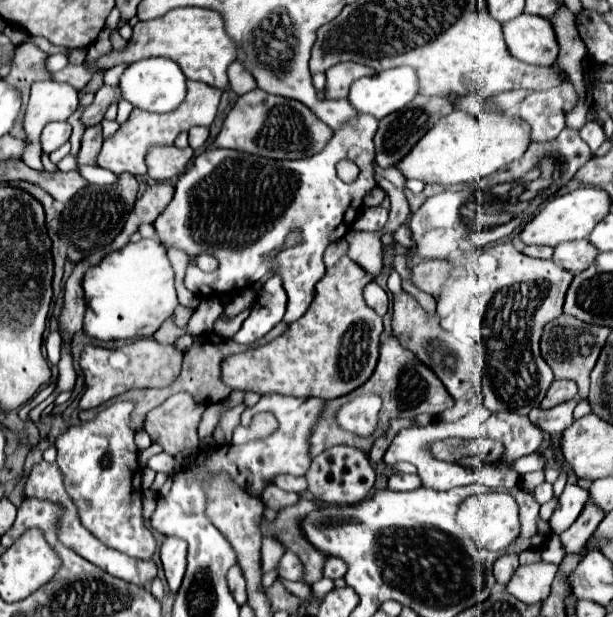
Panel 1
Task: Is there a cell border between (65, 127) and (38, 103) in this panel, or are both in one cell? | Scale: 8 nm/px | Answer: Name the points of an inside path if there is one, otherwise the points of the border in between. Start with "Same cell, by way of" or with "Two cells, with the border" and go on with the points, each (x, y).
Two cells, with the border (42, 153), (40, 145), (40, 135), (42, 134), (43, 128), (49, 122), (68, 121)

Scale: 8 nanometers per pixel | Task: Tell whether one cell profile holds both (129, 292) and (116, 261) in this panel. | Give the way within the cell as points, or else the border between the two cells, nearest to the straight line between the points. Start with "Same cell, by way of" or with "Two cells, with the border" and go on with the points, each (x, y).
Same cell, by way of (123, 275)

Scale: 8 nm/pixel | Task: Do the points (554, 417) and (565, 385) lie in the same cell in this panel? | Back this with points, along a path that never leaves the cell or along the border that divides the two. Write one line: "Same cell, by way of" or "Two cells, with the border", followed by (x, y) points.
Two cells, with the border (540, 407), (544, 409), (554, 408), (559, 404), (564, 404), (565, 402), (568, 402), (569, 400), (578, 397)

